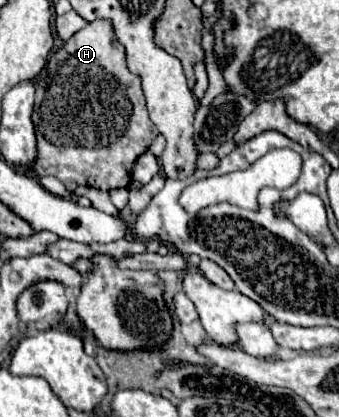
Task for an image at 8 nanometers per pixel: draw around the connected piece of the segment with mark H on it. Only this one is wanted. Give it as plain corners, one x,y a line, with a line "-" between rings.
93,21
77,31
61,49
57,49
41,79
37,81
33,125
37,135
37,159
31,163
31,173
41,179
45,175
57,177
71,193
79,185
89,185
101,191
127,187
131,183
131,169
135,159
147,151
151,141
159,135
145,109
141,81
127,69
125,49
113,37
111,21

